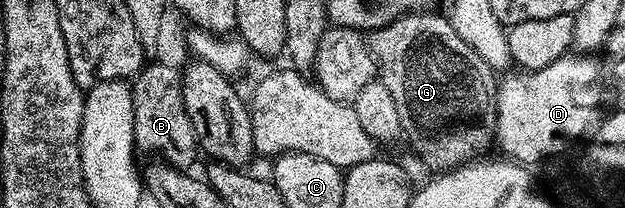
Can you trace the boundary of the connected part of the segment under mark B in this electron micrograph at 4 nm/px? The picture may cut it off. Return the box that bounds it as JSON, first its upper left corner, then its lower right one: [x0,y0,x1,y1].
[132,64,199,170]

